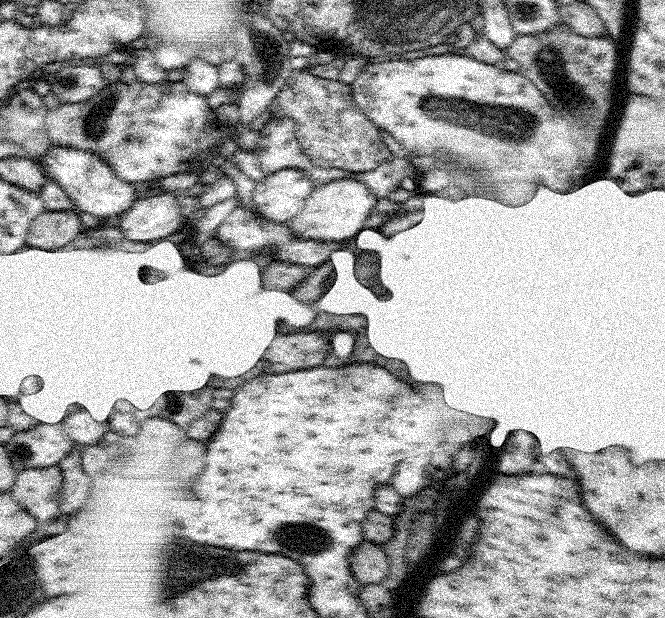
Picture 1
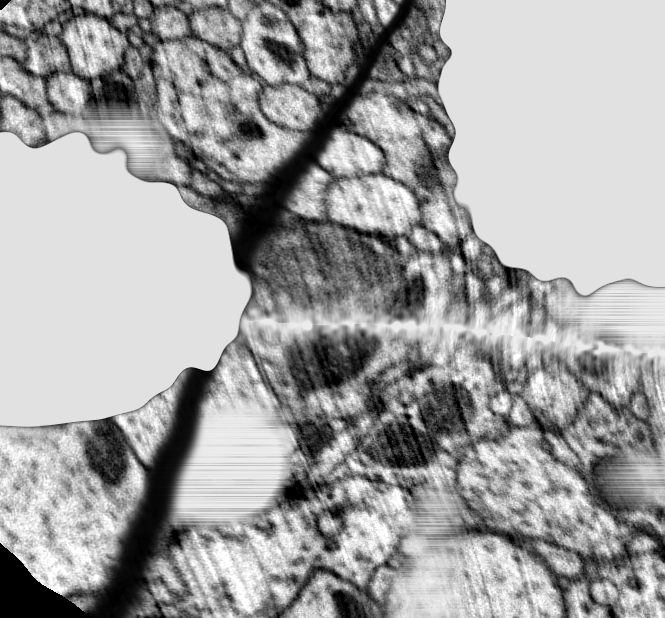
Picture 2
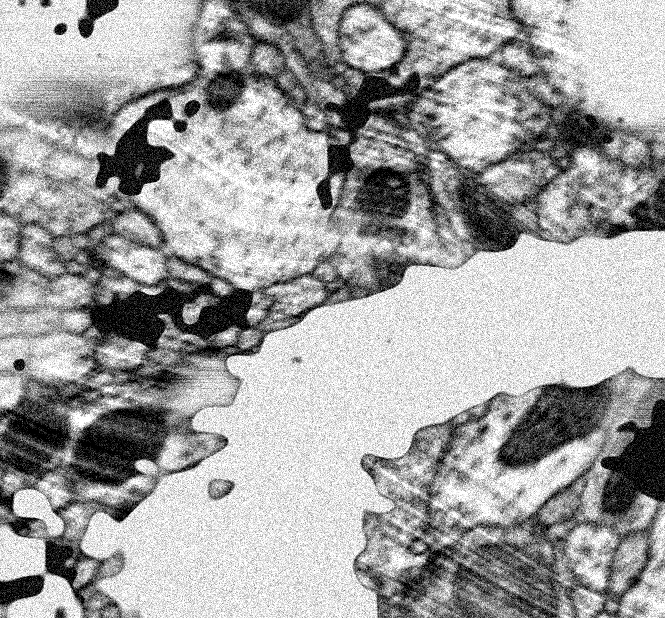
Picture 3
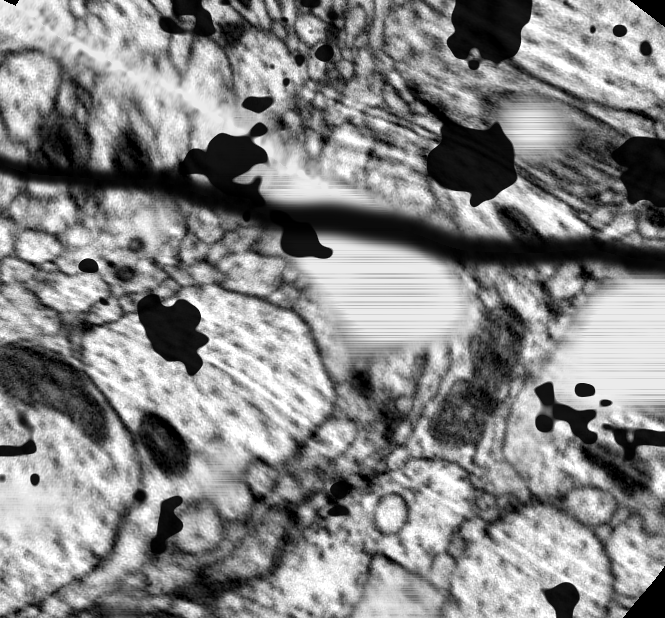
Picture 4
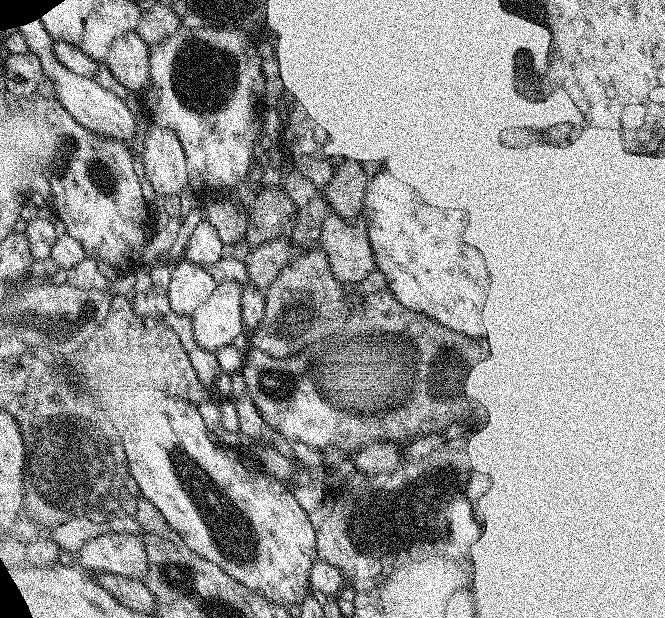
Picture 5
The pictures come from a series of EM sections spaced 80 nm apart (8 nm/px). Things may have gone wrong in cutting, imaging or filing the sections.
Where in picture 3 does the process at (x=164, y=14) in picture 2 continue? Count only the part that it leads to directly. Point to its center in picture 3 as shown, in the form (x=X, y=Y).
(x=51, y=490)

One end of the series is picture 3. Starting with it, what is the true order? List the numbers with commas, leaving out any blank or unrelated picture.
3, 5, 1, 4, 2

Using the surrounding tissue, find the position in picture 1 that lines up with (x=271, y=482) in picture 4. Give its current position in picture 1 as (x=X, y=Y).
(x=398, y=504)

